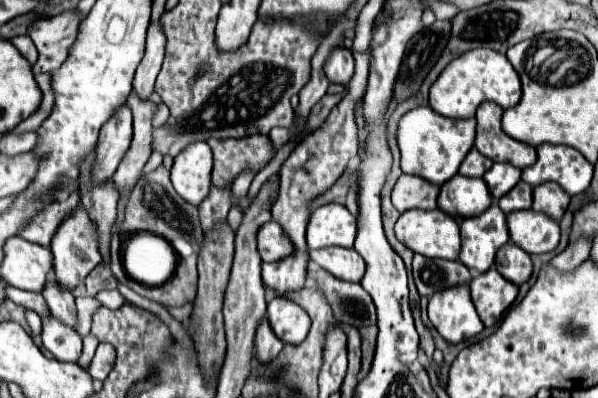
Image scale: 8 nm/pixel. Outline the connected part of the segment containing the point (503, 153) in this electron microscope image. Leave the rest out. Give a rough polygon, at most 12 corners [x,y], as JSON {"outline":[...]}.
{"outline":[[477,108],[475,148],[493,162],[525,168],[535,148],[501,130],[503,108]]}

